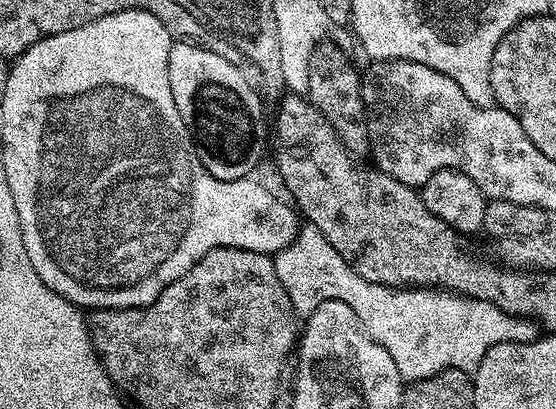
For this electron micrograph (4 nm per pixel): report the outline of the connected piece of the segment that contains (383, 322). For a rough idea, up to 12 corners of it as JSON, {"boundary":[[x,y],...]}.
{"boundary":[[308,223],[273,266],[294,310],[347,303],[406,382],[537,340],[528,316],[363,279]]}

